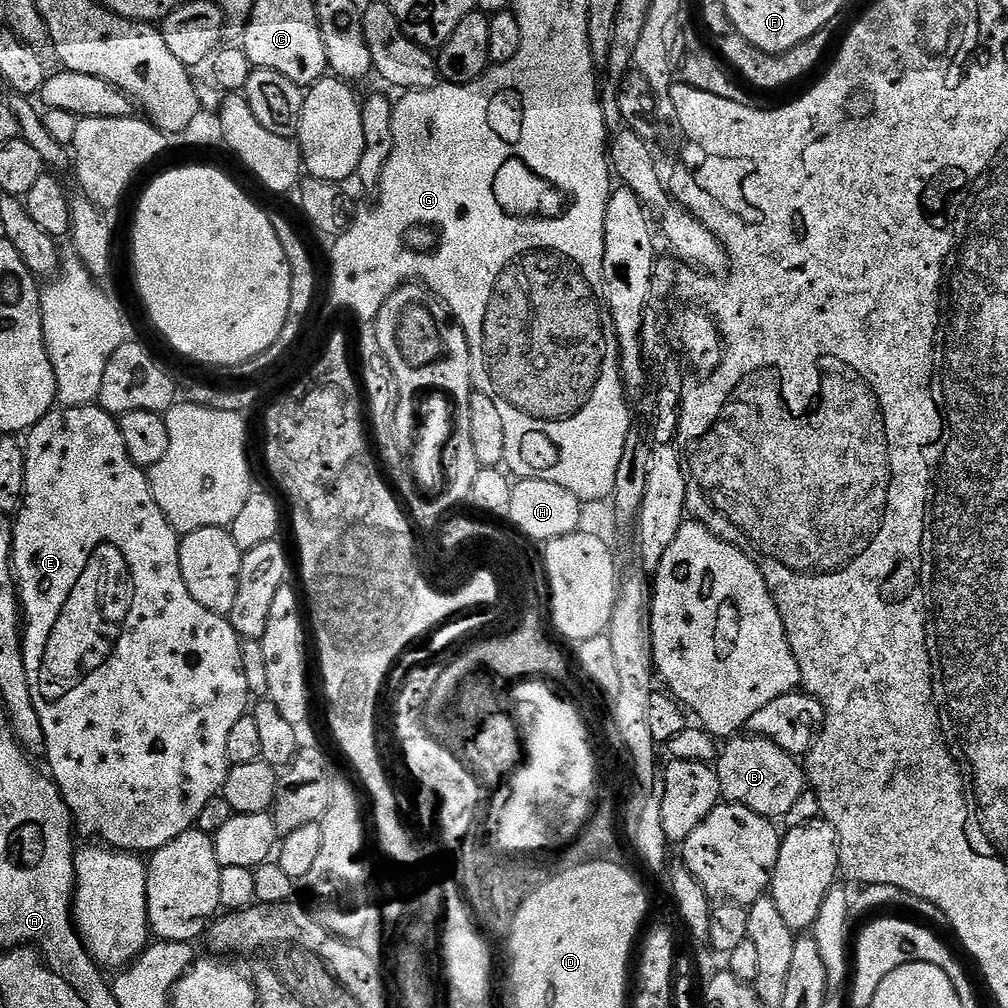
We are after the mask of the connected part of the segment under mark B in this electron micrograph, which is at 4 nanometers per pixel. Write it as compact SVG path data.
M737 734L719 749L714 767L720 779L720 795L727 803L741 804L760 816L783 818L786 810L806 791L801 761L765 736Z

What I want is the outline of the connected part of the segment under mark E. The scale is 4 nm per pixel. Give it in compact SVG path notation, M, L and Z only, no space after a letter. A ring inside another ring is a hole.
M99 406L86 408L57 407L40 419L30 429L24 444L26 458L26 486L24 505L15 513L12 524L12 571L16 578L16 594L21 613L32 608L32 621L22 628L24 665L30 686L34 710L38 710L44 731L44 751L47 771L60 787L62 798L72 812L72 822L77 833L97 836L97 841L118 852L151 854L166 842L174 842L178 834L196 827L198 814L210 798L221 795L230 767L226 758L226 741L230 729L250 708L250 693L246 686L246 670L242 666L242 641L232 624L225 617L206 610L190 594L186 578L182 578L180 565L181 533L162 514L148 481L148 472L139 468L126 454L122 430L117 417Z

